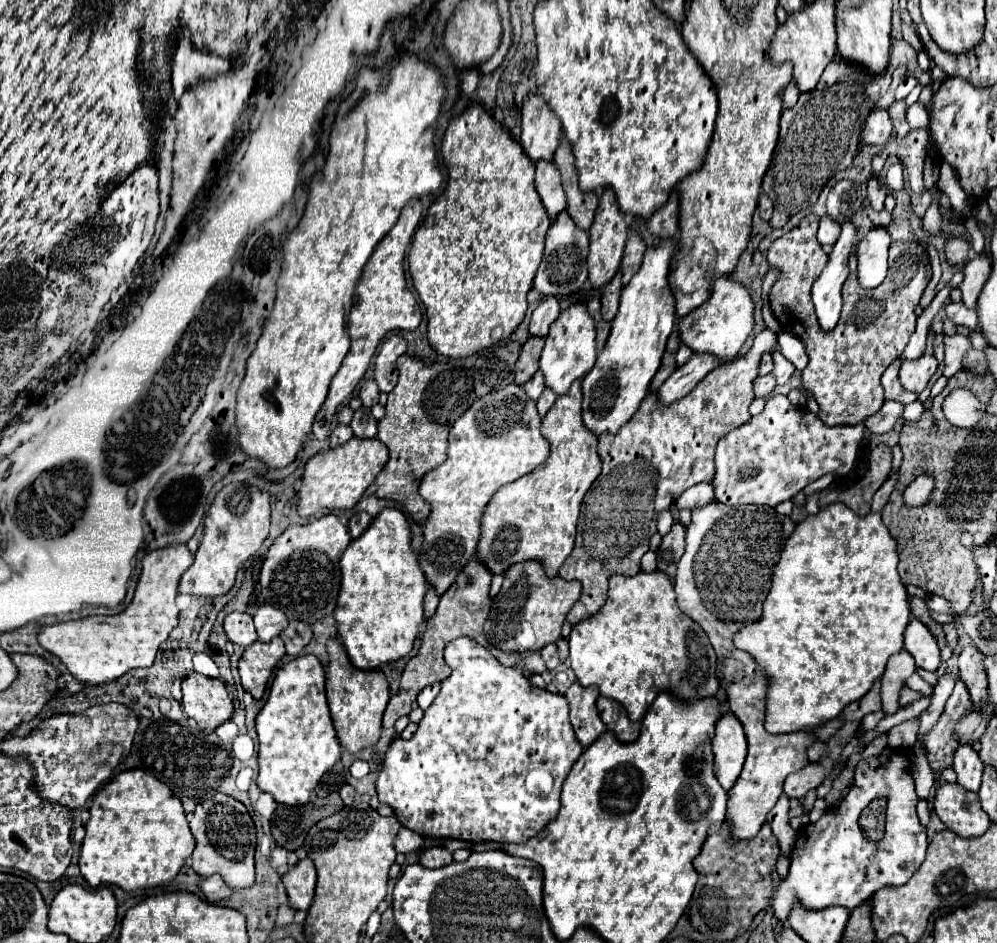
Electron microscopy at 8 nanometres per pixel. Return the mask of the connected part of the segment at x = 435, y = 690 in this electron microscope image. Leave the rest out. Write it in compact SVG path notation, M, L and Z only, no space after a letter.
M433 684L433 686L427 686L419 696L417 696L417 702L423 710L427 710L431 706L431 702L435 700L435 696L439 694L439 684Z

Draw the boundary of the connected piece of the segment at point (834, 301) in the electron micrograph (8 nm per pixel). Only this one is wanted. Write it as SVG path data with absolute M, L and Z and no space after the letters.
M847 220L843 224L841 236L829 254L829 264L813 284L813 304L815 314L823 330L835 328L841 312L841 286L849 276L849 254L857 240L857 228Z

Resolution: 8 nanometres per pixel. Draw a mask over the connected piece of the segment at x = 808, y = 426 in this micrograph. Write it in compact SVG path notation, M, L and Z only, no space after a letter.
M773 396L761 414L753 416L745 426L723 436L717 444L713 490L715 500L737 504L767 504L791 500L807 484L827 472L839 476L853 468L865 424L829 428L811 412L795 410L787 396Z

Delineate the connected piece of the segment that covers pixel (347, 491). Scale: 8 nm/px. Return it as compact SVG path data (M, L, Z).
M351 438L343 446L315 454L313 458L307 460L305 472L301 478L299 504L297 504L299 516L311 518L321 508L329 508L329 510L353 508L363 496L363 492L369 488L369 484L375 480L375 476L383 470L387 460L389 460L389 452L385 444L377 438L373 440Z

